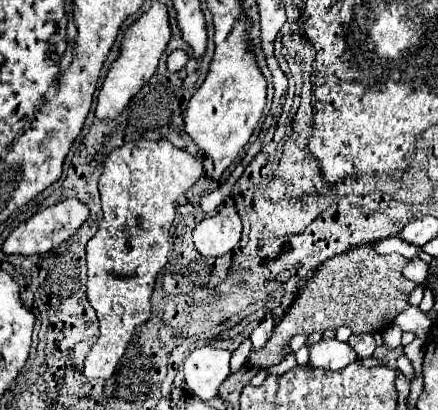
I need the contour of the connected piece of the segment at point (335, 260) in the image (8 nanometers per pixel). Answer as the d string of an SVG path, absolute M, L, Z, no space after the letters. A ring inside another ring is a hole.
M359 245L345 253L339 253L327 259L301 287L293 305L283 315L279 325L273 329L271 339L261 351L251 351L249 365L253 367L271 367L285 359L289 353L289 341L293 335L303 333L309 335L313 331L339 329L341 325L349 327L353 333L379 333L387 325L395 321L395 317L409 307L409 295L417 287L415 281L409 281L401 269L409 263L409 259L401 255L379 255L375 253L375 245Z

